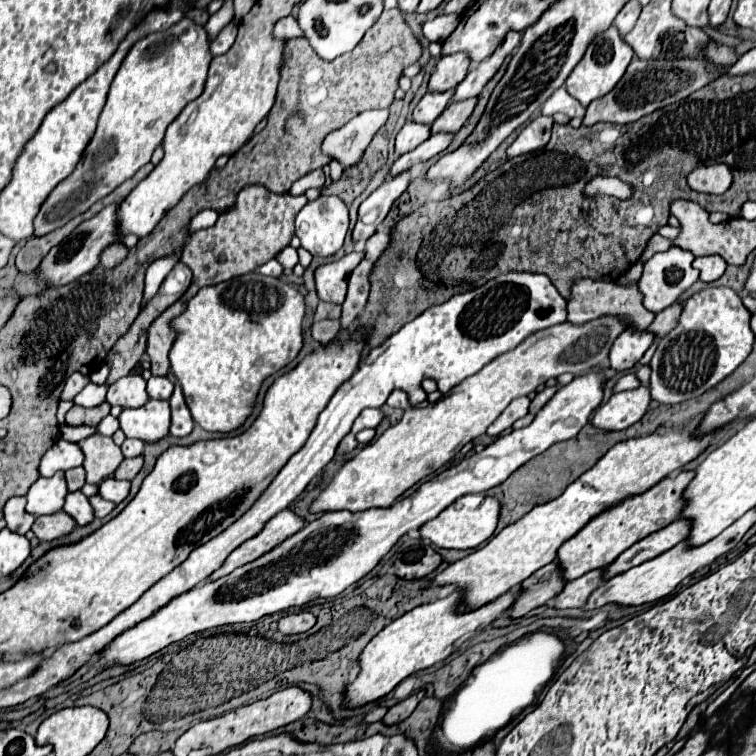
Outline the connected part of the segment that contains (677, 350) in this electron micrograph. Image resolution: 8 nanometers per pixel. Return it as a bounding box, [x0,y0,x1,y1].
[649,286,755,404]

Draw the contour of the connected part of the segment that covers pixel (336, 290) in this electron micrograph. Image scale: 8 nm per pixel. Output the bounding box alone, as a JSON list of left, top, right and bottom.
[315,252,363,304]

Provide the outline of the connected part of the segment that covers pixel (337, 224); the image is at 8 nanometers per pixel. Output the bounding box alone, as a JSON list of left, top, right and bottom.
[295,196,349,256]

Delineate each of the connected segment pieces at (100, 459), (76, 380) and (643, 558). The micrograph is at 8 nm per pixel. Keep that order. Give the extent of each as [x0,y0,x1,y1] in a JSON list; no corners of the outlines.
[[79,436,123,484],[61,372,89,400],[603,518,689,580]]

